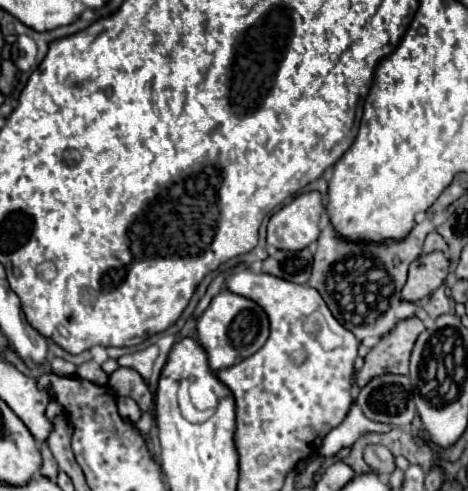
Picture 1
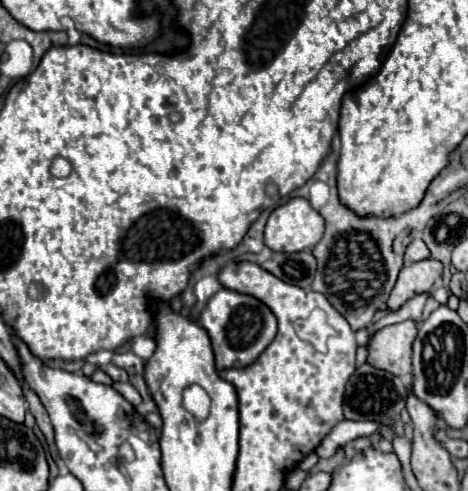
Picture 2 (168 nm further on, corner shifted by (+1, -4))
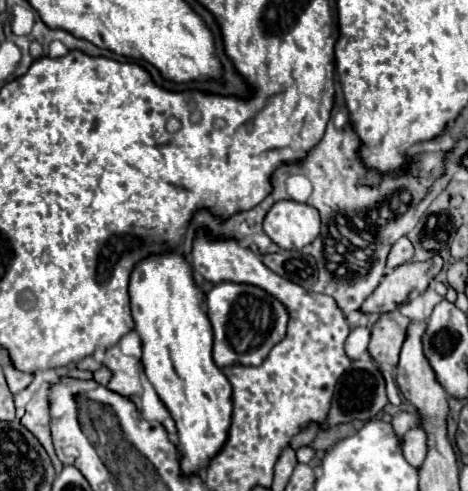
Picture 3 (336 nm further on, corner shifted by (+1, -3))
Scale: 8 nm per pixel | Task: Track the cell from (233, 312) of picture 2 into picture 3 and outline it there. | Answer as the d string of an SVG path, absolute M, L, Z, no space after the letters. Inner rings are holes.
M220 282L208 292L206 308L214 330L214 362L220 368L232 364L260 366L272 346L276 346L286 334L288 310L258 286Z

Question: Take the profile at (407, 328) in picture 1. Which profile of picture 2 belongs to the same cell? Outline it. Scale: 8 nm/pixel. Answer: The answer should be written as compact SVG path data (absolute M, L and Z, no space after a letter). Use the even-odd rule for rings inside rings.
M402 321L396 325L388 325L372 337L368 363L390 371L398 377L410 375L412 371L412 341L416 337L416 323Z

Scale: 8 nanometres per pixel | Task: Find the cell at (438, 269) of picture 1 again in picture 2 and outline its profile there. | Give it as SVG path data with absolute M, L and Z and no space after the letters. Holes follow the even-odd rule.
M424 259L418 263L406 265L398 281L386 301L388 309L400 309L408 299L412 299L418 293L426 293L432 289L432 285L442 277L442 263L436 259Z

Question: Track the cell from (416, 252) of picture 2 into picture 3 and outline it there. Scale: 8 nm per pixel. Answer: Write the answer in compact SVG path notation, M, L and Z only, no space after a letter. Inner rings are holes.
M402 236L402 238L392 246L392 250L390 250L390 254L388 254L386 272L394 270L396 266L400 266L400 264L404 264L404 262L408 262L408 260L412 260L412 258L414 258L412 242L408 242L408 238Z

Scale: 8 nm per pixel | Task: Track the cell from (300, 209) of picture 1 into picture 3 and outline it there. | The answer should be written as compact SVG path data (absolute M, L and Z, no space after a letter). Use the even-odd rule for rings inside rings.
M282 200L268 210L264 218L264 232L284 250L300 250L318 236L320 214L316 214L308 204Z

